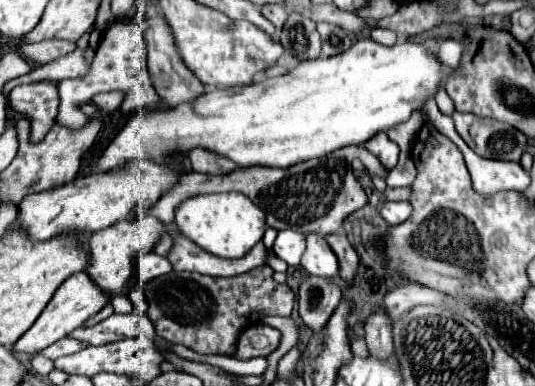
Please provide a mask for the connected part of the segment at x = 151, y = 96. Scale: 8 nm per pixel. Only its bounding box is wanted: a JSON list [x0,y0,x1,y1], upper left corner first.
[59,24,159,128]

